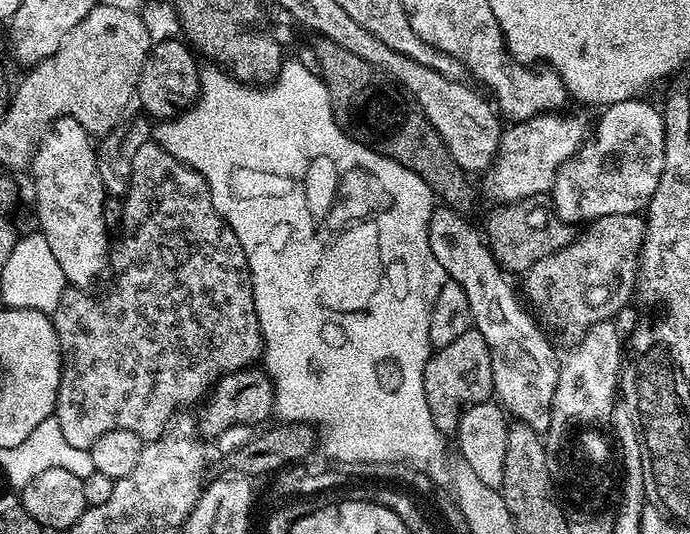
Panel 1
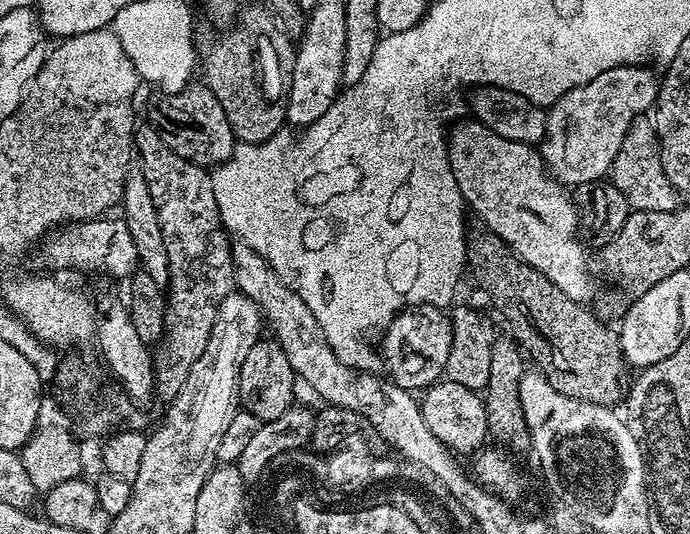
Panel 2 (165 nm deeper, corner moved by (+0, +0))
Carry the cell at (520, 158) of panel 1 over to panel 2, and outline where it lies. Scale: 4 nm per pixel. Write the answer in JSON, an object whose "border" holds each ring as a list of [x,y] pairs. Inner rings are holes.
{"border":[[[623,64],[617,68],[606,70],[598,74],[590,82],[572,88],[561,100],[556,100],[547,111],[546,130],[544,139],[538,151],[544,160],[548,172],[565,187],[575,188],[586,182],[603,179],[612,168],[613,160],[621,149],[629,127],[639,116],[645,115],[646,110],[651,111],[656,102],[658,91],[658,76],[650,69],[640,64]]]}

